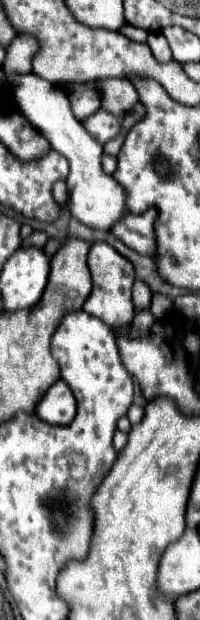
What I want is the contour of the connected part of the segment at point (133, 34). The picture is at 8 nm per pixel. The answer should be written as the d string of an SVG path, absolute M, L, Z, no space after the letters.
M124 25L122 29L118 29L118 33L128 37L130 41L146 41L146 37L148 37L148 31L142 31L142 29L136 29L130 25Z

